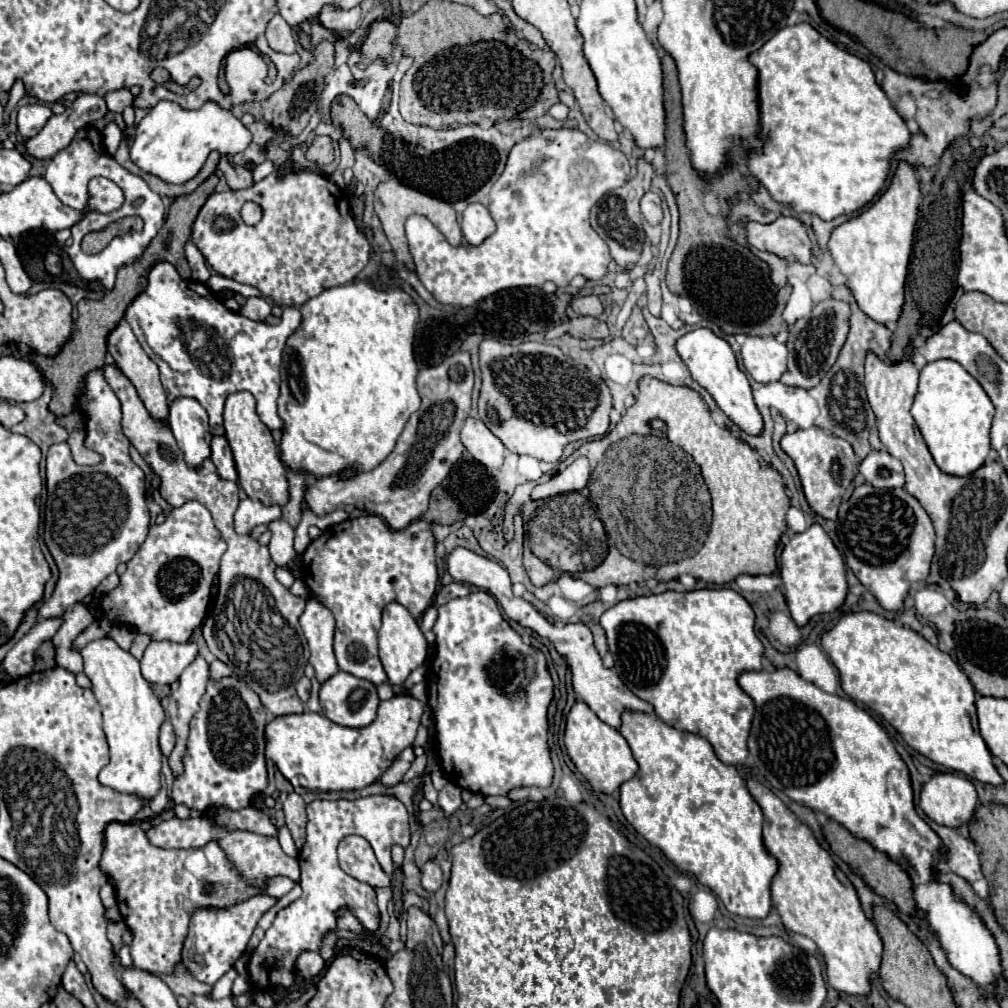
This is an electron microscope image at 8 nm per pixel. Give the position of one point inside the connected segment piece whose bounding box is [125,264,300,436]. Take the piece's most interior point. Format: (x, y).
(177, 320)

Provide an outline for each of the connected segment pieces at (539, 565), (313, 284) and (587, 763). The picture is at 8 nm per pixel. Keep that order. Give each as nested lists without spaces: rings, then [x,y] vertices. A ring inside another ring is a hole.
[[[528,548],[524,552],[524,568],[534,586],[544,586],[548,582],[556,582],[561,576],[559,570],[552,570],[550,566],[544,566],[544,562],[540,562]]]
[[[298,170],[286,176],[270,174],[248,190],[214,192],[206,200],[194,222],[192,240],[204,254],[206,262],[218,274],[258,288],[264,298],[272,300],[278,306],[302,306],[308,298],[320,294],[320,290],[326,290],[328,286],[352,282],[370,258],[370,244],[354,224],[346,192],[332,184],[328,178],[322,178],[322,174],[312,170]],[[248,200],[260,204],[264,210],[262,220],[254,226],[248,226],[240,218],[240,208]]]
[[[576,702],[568,714],[566,732],[564,732],[566,750],[578,768],[578,772],[590,782],[596,792],[612,794],[624,782],[628,782],[638,772],[638,762],[632,756],[632,750],[626,738],[612,726],[604,724],[584,702]]]

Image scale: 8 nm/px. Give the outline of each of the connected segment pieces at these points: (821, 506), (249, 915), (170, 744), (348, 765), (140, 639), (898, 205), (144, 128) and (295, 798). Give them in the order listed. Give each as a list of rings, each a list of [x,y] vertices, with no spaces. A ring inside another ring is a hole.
[[[812,426],[812,428],[806,428],[806,430],[798,428],[794,432],[784,434],[780,446],[792,458],[792,462],[798,470],[808,506],[818,516],[828,518],[828,520],[836,520],[838,506],[844,500],[844,496],[852,490],[854,476],[856,476],[858,458],[854,454],[852,446],[846,440],[838,438],[838,436],[828,436],[818,426]]]
[[[256,894],[228,908],[196,908],[190,916],[190,930],[182,948],[182,964],[196,980],[214,986],[216,980],[220,980],[232,966],[230,948],[246,948],[258,920],[274,904],[276,898],[268,894]]]
[[[166,720],[162,724],[162,730],[160,730],[160,748],[162,748],[162,754],[168,756],[172,752],[172,748],[176,746],[176,734],[174,734],[174,726],[170,720]]]
[[[396,694],[386,702],[380,702],[378,706],[378,716],[376,720],[366,726],[366,728],[344,728],[334,724],[322,714],[314,712],[302,712],[302,714],[290,714],[290,716],[280,716],[274,718],[266,726],[266,758],[270,758],[278,770],[284,774],[284,778],[292,786],[302,786],[306,790],[360,790],[372,782],[376,782],[398,758],[398,754],[412,746],[416,738],[416,730],[420,726],[420,716],[424,712],[426,704],[416,700],[410,694]]]
[[[137,634],[131,648],[130,653],[137,659],[141,660],[143,652],[148,644],[151,642],[151,638],[146,634]]]
[[[906,162],[894,174],[890,188],[866,212],[838,226],[828,242],[834,264],[848,278],[850,292],[860,310],[878,324],[896,322],[904,306],[904,284],[914,240],[914,226],[920,206],[916,170]]]
[[[160,100],[136,126],[136,138],[130,148],[130,158],[144,172],[154,174],[170,184],[184,184],[192,180],[204,166],[208,154],[218,150],[228,160],[246,150],[252,134],[248,128],[226,108],[216,102],[206,102],[198,110],[186,110],[176,102]]]
[[[296,792],[288,794],[288,798],[284,800],[284,814],[286,814],[286,828],[290,830],[294,844],[300,852],[306,842],[306,804],[302,796],[298,796]]]

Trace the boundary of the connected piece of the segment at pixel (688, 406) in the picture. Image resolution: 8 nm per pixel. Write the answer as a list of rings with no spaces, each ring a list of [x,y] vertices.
[[[644,376],[640,380],[640,394],[636,404],[630,406],[628,414],[630,422],[616,424],[616,428],[602,438],[604,446],[634,434],[656,434],[650,422],[662,420],[666,424],[662,434],[672,444],[684,446],[684,450],[696,458],[710,492],[712,523],[708,542],[704,542],[696,556],[688,558],[688,574],[720,586],[732,582],[740,574],[774,574],[778,570],[776,548],[782,534],[786,532],[786,512],[790,508],[782,476],[762,458],[758,458],[756,450],[734,438],[726,428],[716,426],[710,412],[706,410],[706,404],[692,388],[670,386],[656,378]]]

